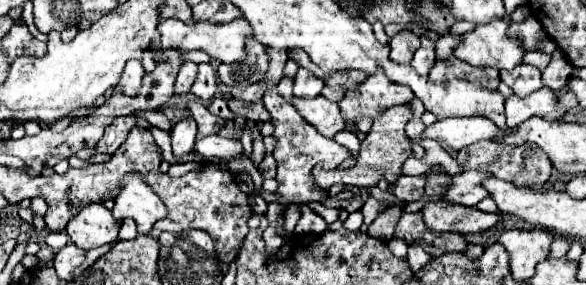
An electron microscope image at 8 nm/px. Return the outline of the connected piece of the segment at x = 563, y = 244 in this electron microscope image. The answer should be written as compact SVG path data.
M556 238L552 242L552 248L550 248L550 258L560 258L560 256L566 256L566 252L570 250L570 240L568 238Z

